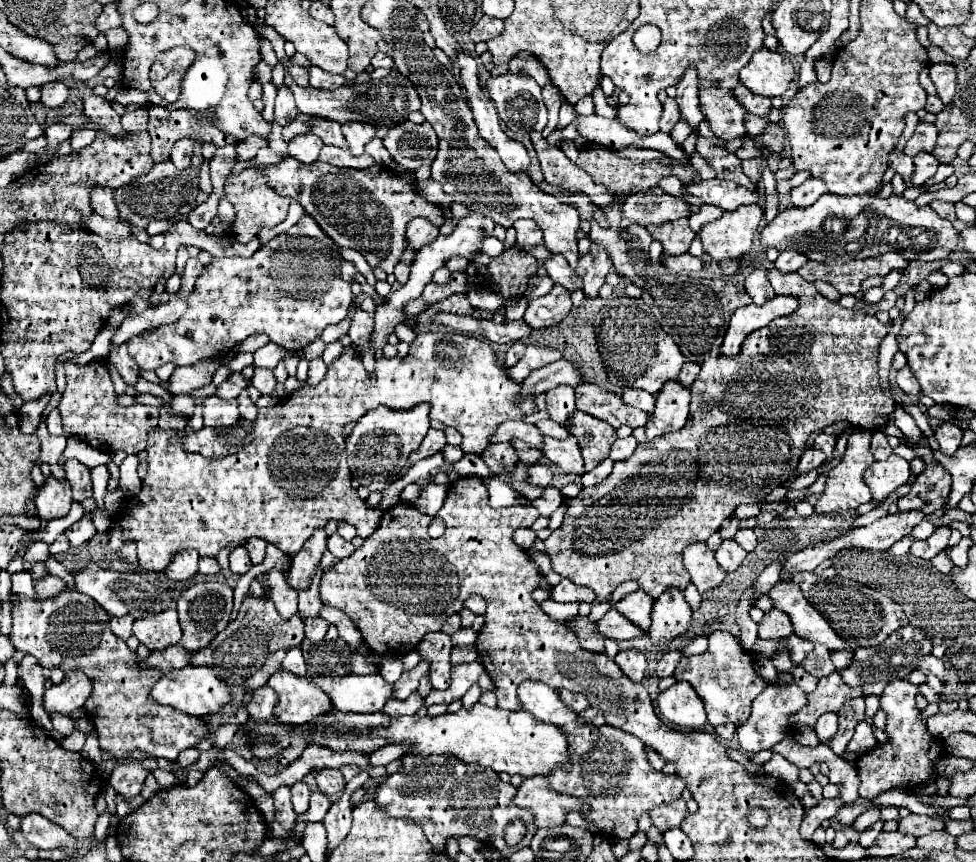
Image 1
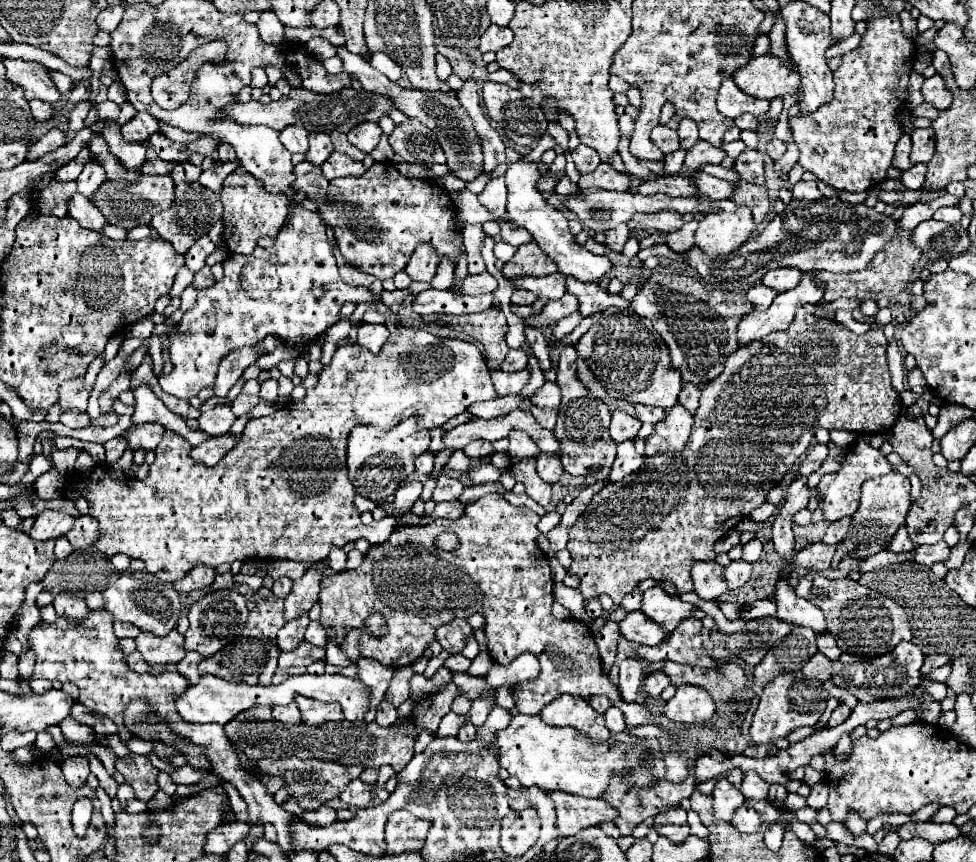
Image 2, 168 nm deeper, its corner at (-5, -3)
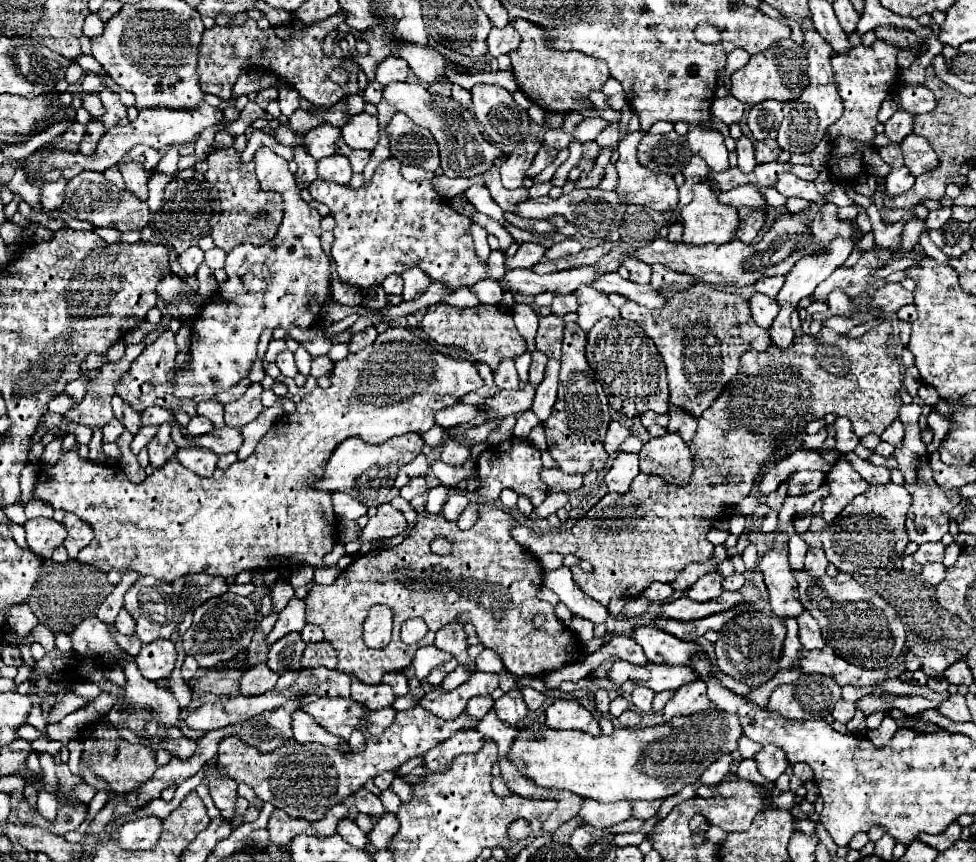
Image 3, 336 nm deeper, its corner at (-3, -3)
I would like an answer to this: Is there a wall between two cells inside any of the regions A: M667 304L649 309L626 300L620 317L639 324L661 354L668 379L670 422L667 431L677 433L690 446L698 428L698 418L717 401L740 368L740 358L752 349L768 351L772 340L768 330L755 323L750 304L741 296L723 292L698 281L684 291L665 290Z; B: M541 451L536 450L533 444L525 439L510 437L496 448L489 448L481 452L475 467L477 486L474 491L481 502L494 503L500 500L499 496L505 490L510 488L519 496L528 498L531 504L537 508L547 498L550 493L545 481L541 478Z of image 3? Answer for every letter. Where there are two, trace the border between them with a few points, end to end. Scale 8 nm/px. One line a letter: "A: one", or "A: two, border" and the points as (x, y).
A: two, border (671, 408), (682, 408), (697, 419)
B: one

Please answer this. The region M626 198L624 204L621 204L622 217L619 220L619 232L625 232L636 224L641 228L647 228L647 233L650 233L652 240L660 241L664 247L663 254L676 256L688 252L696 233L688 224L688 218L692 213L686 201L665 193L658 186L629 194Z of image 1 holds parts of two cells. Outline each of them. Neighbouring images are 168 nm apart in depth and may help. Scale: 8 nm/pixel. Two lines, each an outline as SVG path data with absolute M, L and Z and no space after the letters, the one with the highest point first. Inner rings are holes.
M658 186L629 194L626 198L624 204L621 204L619 232L625 232L635 224L649 228L651 225L666 224L692 215L686 201L665 193Z
M681 217L676 221L661 225L651 225L647 228L652 240L660 241L665 255L683 255L688 252L688 248L692 240L696 237L696 233L690 229L688 224L689 217Z

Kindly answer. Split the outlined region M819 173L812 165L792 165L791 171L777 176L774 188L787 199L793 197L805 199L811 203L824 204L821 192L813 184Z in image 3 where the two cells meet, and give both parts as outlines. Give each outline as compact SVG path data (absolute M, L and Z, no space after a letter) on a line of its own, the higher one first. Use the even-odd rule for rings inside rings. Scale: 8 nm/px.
M792 165L791 173L795 174L797 178L801 178L801 180L814 182L820 172L817 172L812 165Z
M787 171L777 176L774 188L787 199L793 197L805 199L811 203L824 204L824 198L821 197L821 192L817 190L816 185L813 183L801 180L801 178L797 178L795 174L792 174L791 171Z

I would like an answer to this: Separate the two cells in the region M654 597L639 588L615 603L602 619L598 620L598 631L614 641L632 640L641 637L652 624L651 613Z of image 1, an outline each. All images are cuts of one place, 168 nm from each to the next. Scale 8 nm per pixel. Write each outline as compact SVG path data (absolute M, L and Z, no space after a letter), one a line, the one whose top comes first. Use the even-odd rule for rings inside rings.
M639 588L637 591L626 595L621 601L615 603L615 609L629 618L634 625L638 625L645 632L652 624L651 613L654 605L654 597Z
M610 608L610 611L606 615L602 616L602 619L597 621L598 631L600 634L608 639L614 639L614 641L632 640L637 637L641 637L645 631L638 625L634 625L629 618L619 613L615 608Z

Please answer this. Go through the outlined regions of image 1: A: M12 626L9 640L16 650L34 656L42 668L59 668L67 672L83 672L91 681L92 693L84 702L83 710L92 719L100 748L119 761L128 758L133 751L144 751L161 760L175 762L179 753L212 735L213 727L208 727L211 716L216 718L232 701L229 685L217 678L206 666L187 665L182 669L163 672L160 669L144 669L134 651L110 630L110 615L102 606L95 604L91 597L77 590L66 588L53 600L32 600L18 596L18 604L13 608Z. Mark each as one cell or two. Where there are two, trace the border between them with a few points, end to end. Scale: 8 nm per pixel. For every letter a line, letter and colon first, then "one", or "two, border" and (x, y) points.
A: two, border (164, 672), (152, 686), (151, 696), (158, 702), (187, 715), (209, 719)

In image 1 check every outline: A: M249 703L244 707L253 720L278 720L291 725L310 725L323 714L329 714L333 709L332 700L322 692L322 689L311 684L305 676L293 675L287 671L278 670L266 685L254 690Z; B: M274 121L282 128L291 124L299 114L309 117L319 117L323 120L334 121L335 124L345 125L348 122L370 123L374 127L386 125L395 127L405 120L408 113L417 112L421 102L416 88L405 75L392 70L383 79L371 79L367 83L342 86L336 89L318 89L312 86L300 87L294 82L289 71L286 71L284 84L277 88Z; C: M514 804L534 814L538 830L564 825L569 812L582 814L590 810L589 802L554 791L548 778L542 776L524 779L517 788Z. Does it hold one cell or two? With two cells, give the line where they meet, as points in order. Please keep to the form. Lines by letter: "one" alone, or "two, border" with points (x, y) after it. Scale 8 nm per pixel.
A: two, border (267, 683), (277, 694), (274, 718)
B: two, border (284, 84), (290, 91), (299, 113)
C: one

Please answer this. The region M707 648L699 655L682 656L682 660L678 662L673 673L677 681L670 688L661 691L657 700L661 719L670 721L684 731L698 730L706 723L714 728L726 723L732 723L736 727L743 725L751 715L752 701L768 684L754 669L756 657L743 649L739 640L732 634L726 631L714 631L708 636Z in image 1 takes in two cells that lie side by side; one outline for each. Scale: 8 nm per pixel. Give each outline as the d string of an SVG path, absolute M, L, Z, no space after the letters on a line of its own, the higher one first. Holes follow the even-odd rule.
M714 631L708 636L708 649L699 655L682 656L675 667L673 677L678 681L687 681L704 701L707 723L718 727L732 723L738 727L748 721L751 715L751 703L763 688L765 682L754 669L756 657L740 645L739 640L726 631Z
M675 681L659 693L658 709L661 719L670 721L684 731L698 730L707 723L704 701L687 681Z

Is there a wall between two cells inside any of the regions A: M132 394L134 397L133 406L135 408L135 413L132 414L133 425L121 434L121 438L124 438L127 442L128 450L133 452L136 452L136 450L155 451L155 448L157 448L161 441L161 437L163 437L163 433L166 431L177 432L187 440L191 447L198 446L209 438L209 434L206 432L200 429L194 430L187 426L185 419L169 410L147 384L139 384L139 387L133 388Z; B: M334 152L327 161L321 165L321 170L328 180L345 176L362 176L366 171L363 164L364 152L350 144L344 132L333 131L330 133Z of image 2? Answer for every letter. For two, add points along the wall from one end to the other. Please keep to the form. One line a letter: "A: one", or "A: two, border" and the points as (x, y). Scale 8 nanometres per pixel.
A: two, border (133, 423), (155, 422), (159, 423), (166, 430)
B: two, border (334, 151), (339, 151), (355, 160), (361, 161)

